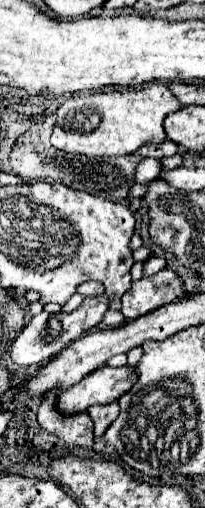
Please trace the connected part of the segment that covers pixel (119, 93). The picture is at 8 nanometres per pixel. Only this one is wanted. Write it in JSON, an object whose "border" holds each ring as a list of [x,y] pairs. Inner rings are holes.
{"border":[[[146,84],[142,88],[122,88],[112,92],[88,92],[70,96],[58,108],[58,120],[52,132],[52,146],[68,154],[86,156],[124,156],[136,152],[146,142],[166,138],[162,120],[180,108],[176,96],[166,84]]]}

